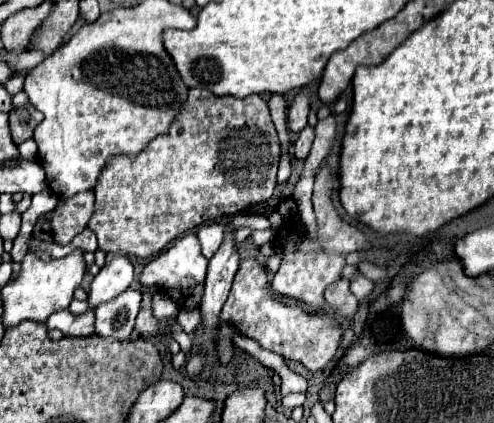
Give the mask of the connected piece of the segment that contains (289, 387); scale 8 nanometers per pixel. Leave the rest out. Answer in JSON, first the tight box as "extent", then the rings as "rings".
{"extent":[275,365,307,395],"rings":[[[279,365],[275,369],[275,373],[283,379],[281,395],[289,395],[289,393],[295,393],[295,391],[305,391],[307,389],[307,379],[303,375],[297,375],[297,373],[289,371],[287,365]]]}

